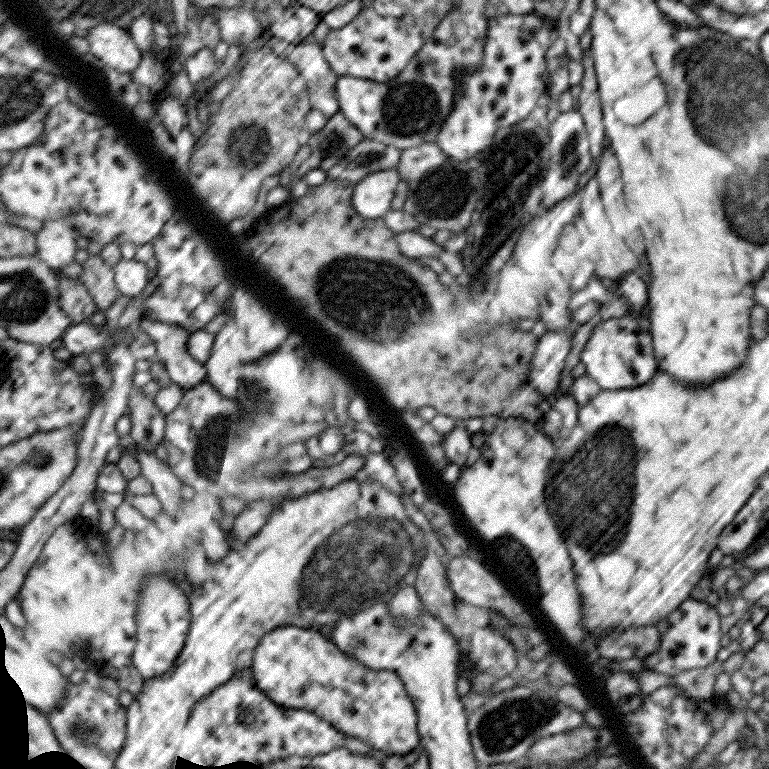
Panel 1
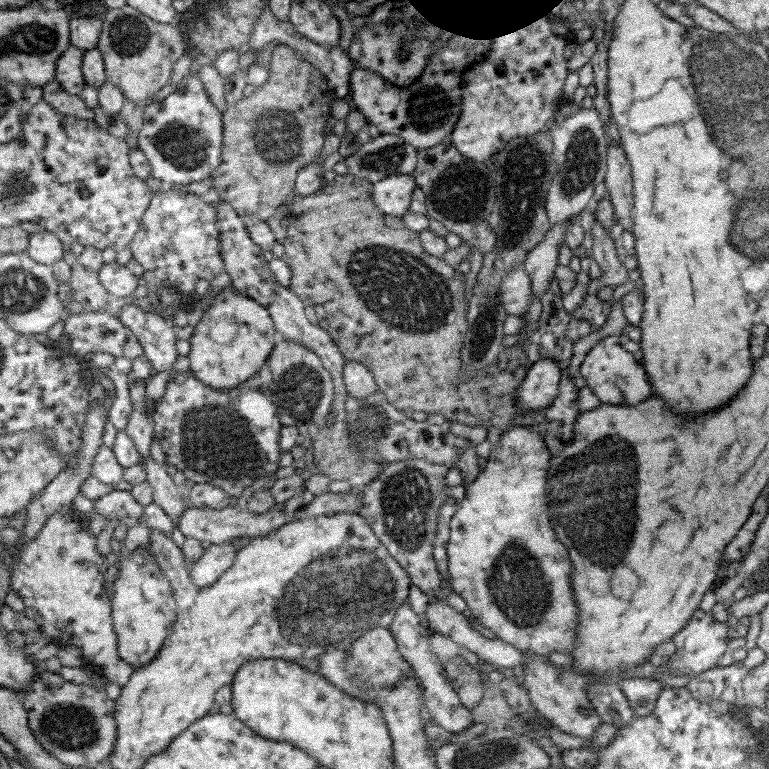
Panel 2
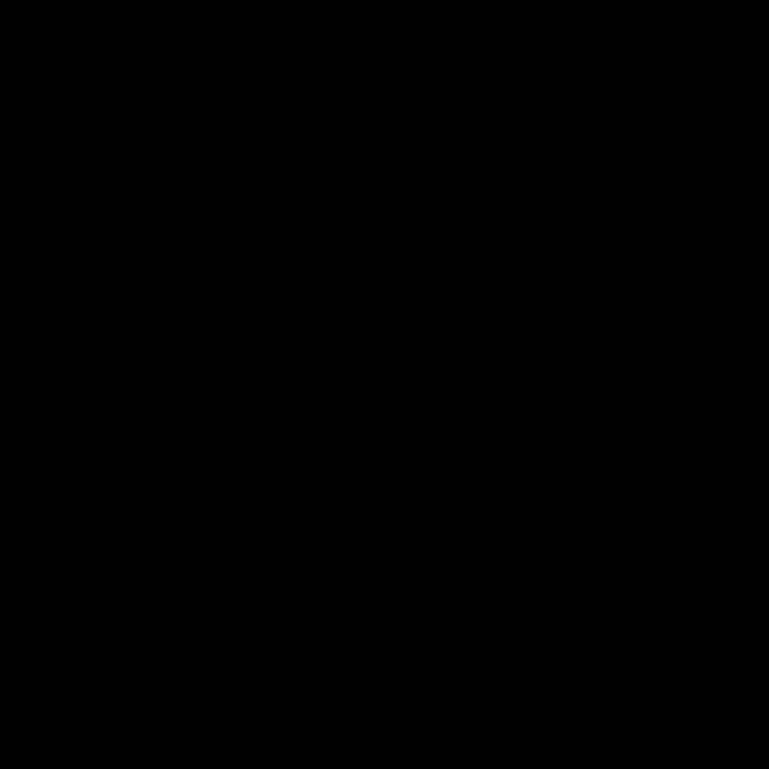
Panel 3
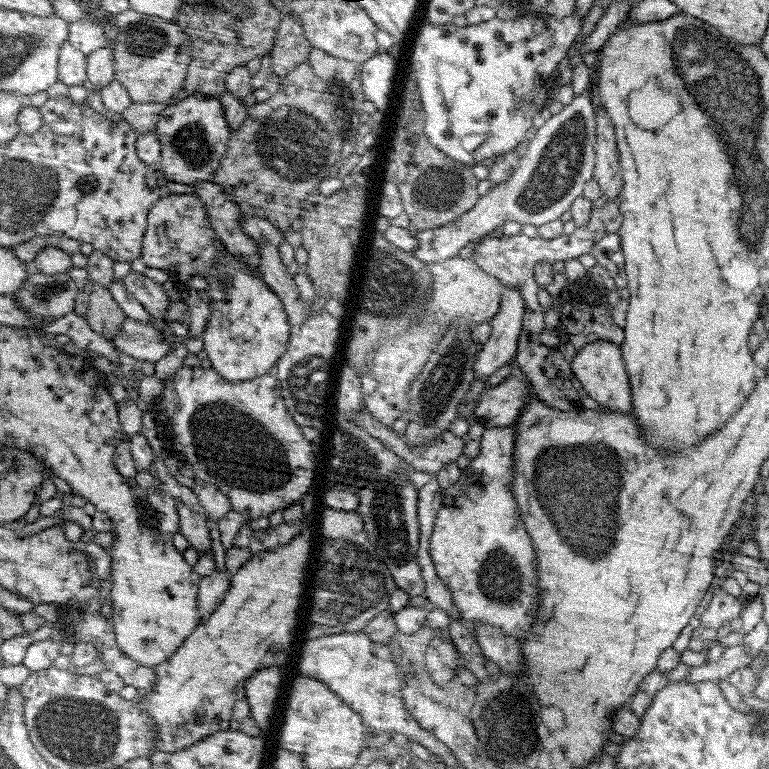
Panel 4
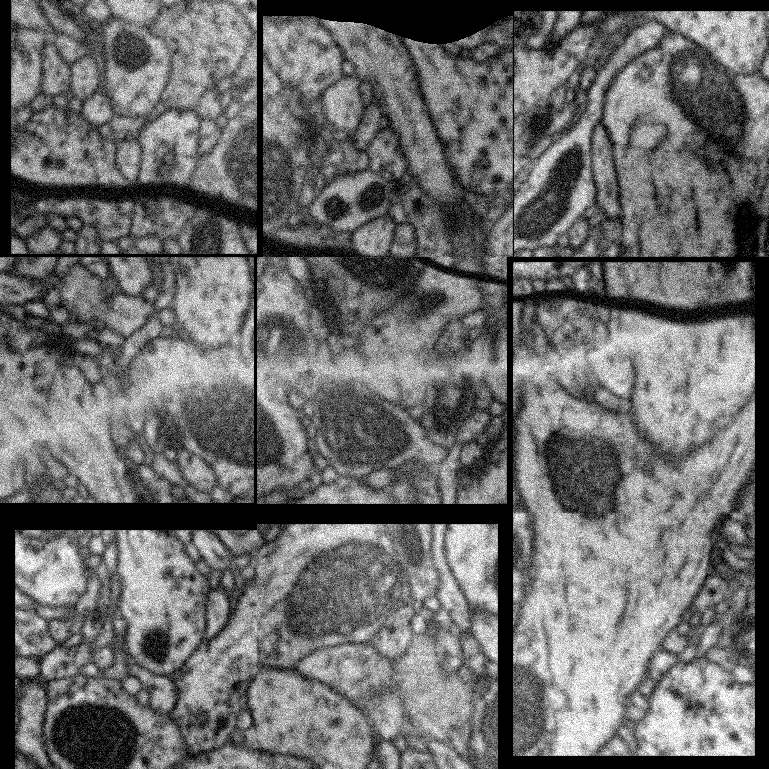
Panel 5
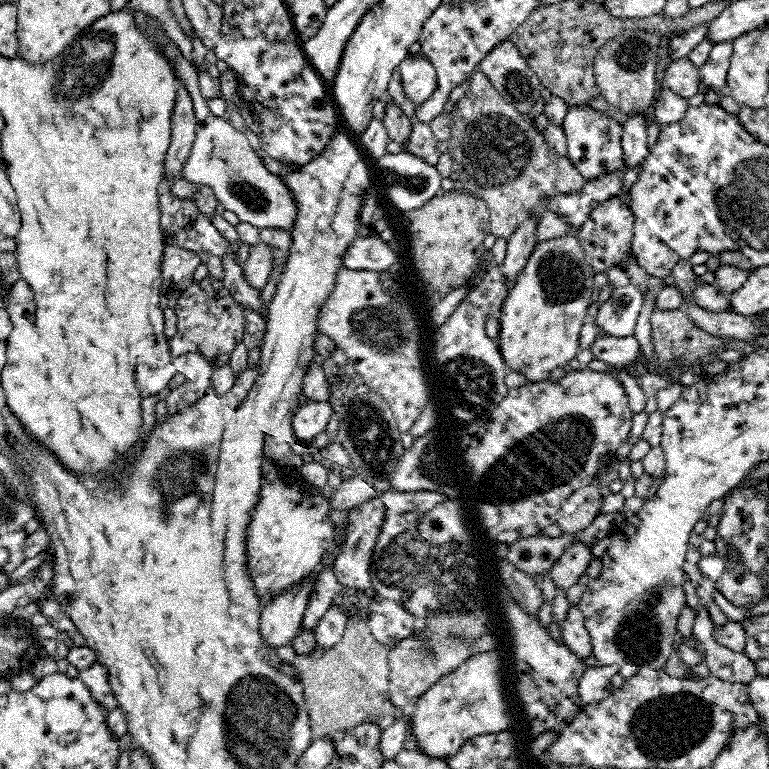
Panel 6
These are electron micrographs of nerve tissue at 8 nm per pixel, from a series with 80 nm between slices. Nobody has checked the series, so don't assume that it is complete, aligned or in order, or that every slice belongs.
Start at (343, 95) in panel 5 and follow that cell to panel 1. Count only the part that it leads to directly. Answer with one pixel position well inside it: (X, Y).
(409, 110)

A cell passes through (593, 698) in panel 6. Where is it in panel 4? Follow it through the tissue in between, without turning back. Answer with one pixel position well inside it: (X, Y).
(40, 567)

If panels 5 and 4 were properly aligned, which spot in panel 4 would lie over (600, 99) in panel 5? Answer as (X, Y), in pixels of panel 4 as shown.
(600, 72)

